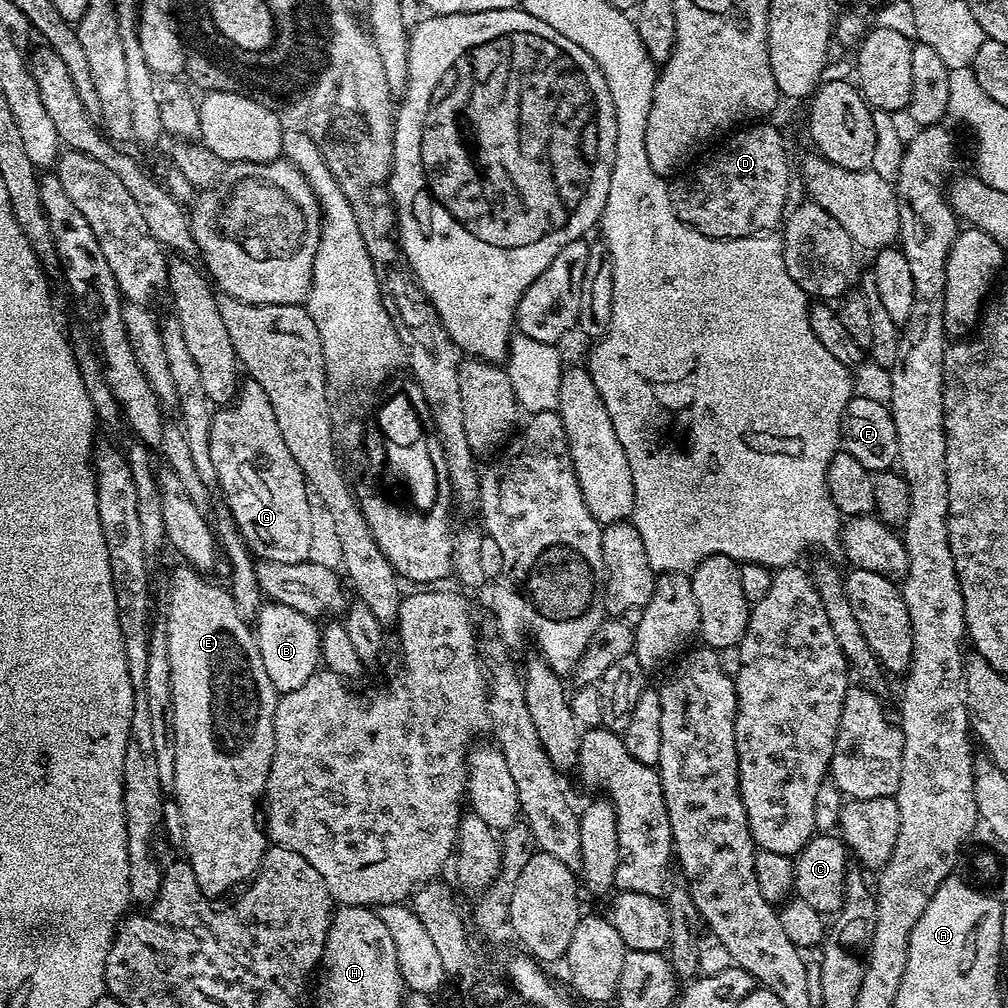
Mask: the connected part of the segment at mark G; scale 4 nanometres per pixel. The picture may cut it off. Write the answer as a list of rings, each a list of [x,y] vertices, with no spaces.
[[[251,378],[245,379],[245,384],[243,381],[237,387],[235,404],[236,408],[217,407],[210,422],[210,459],[214,461],[214,470],[218,470],[216,483],[219,491],[224,491],[223,503],[231,515],[232,523],[240,531],[253,557],[291,564],[309,559],[313,555],[311,553],[313,501],[310,499],[310,485],[304,479],[298,462],[294,462],[294,457],[290,455],[286,442],[282,442],[282,430],[278,430],[274,406],[270,406],[270,398],[266,398],[262,386],[258,386],[258,382]]]

